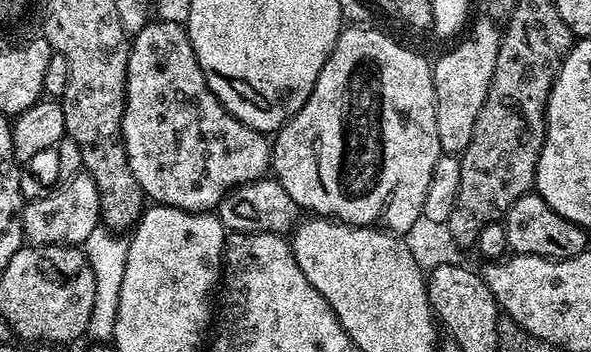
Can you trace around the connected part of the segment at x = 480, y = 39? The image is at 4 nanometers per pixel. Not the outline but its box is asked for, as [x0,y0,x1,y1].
[433,17,499,155]

